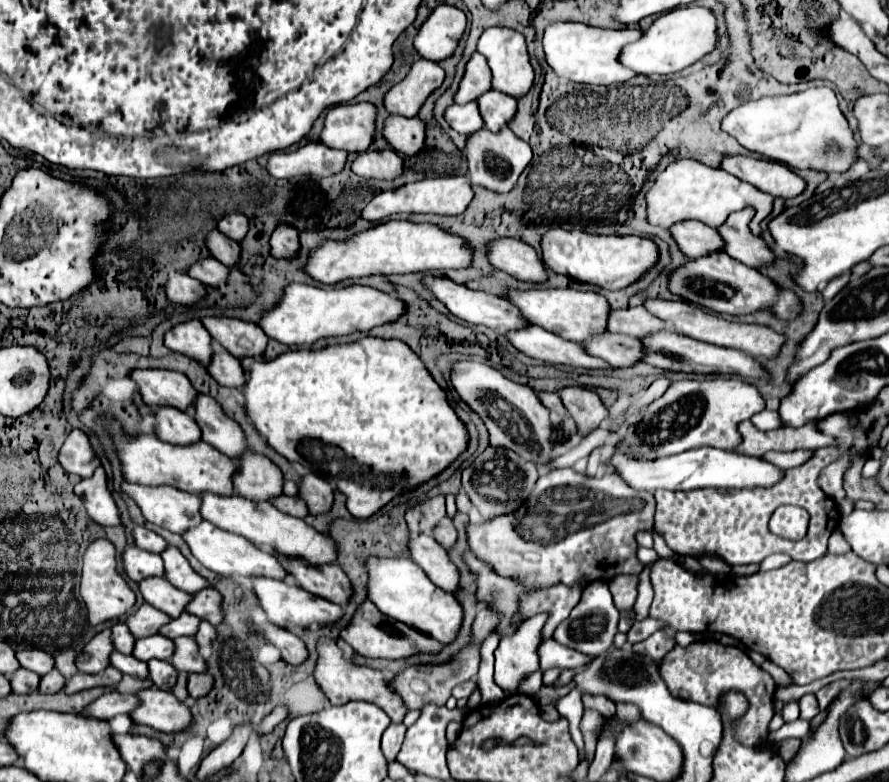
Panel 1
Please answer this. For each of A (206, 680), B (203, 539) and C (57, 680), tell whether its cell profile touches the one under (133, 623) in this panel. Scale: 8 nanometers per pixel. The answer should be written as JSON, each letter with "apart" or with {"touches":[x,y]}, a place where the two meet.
{"A":"apart","B":"apart","C":"apart"}

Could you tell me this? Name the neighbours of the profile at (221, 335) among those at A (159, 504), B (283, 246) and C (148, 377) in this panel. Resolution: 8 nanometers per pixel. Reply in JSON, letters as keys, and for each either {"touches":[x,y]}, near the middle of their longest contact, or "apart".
{"A":"apart","B":"apart","C":"apart"}

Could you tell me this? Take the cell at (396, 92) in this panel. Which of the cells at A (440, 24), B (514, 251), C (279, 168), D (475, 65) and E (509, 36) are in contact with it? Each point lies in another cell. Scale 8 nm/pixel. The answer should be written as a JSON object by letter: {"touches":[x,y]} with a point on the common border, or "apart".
{"A":{"touches":[430,60]},"B":"apart","C":"apart","D":"apart","E":"apart"}

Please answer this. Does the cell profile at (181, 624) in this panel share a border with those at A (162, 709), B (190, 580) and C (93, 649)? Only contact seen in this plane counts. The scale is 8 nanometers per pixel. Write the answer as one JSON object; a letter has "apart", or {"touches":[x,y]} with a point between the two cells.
{"A":"apart","B":"apart","C":"apart"}

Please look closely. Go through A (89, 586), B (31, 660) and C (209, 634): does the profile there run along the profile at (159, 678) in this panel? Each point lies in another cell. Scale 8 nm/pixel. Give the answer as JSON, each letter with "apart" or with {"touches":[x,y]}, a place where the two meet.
{"A":"apart","B":"apart","C":"apart"}

